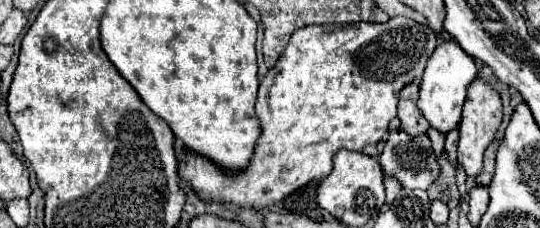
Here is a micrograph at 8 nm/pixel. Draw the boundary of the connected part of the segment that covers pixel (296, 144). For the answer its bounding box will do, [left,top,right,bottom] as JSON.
[179,16,437,210]

